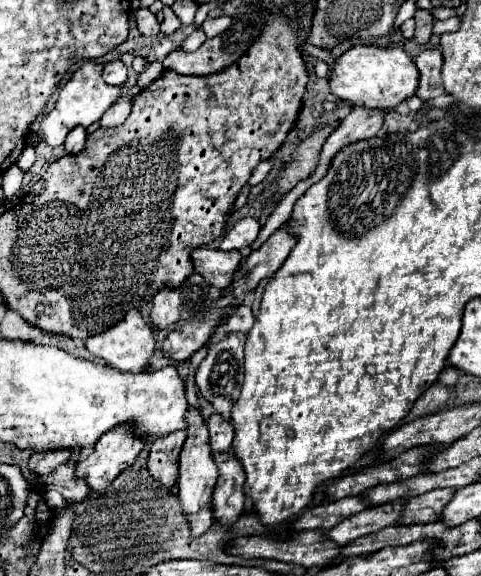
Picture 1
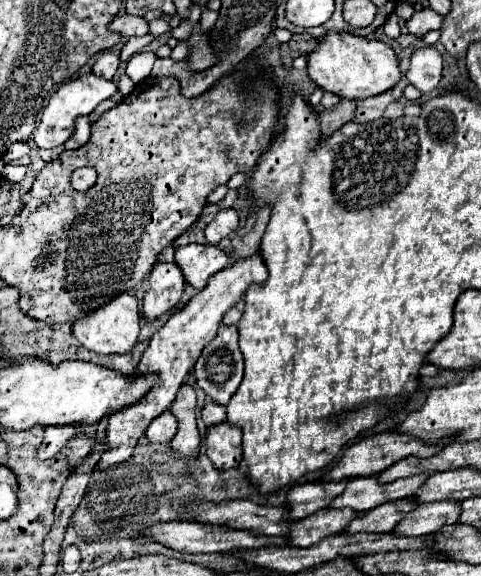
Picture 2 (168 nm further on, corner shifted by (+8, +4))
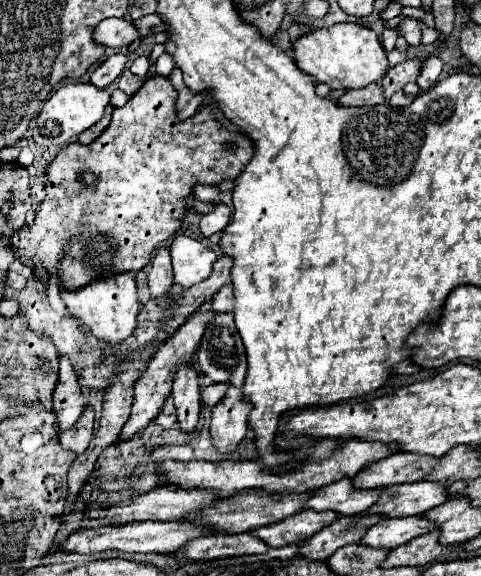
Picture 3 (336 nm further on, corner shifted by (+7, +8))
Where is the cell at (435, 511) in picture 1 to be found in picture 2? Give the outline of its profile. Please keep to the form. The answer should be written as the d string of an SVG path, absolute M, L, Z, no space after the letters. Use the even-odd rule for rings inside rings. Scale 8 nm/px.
M395 500L395 502L385 502L369 512L359 514L347 528L345 532L391 532L393 526L413 508L417 508L415 500Z

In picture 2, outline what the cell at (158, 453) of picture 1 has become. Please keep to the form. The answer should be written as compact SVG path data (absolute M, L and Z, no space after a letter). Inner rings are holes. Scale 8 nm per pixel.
M165 410L149 424L147 438L149 442L171 442L175 432L177 432L177 420L171 416L169 410Z

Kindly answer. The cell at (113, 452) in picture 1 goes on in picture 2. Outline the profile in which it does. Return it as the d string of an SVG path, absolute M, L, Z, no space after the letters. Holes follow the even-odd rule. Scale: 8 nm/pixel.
M255 254L247 260L239 260L237 264L217 272L217 276L213 276L209 280L209 284L187 302L185 308L175 312L167 320L167 324L153 334L149 348L141 356L137 374L155 374L157 382L151 386L151 390L141 400L121 408L119 412L109 416L109 426L105 432L107 450L103 452L103 456L97 464L99 470L105 470L119 462L125 462L133 454L137 440L141 438L145 428L151 424L151 420L155 420L161 412L165 412L171 406L171 402L175 400L177 390L185 384L185 378L187 378L189 370L193 368L193 364L197 362L197 358L201 356L201 350L217 334L223 314L243 296L243 292L247 290L249 284L261 284L265 280L267 280L267 266L263 264L259 254Z

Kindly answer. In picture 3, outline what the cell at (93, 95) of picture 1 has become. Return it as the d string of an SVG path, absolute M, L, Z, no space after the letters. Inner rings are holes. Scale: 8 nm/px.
M78 82L78 84L64 84L60 90L54 92L54 96L42 106L40 114L34 120L34 142L38 146L52 146L52 144L66 144L70 138L78 136L80 132L88 130L92 124L96 124L102 118L104 108L110 102L110 94L104 88L96 88L90 82Z

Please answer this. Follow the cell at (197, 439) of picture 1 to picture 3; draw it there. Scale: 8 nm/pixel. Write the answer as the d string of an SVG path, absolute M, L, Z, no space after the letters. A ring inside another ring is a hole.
M192 366L180 368L178 376L174 376L172 398L174 398L180 430L182 432L192 432L198 424L198 412L200 412L198 374Z

